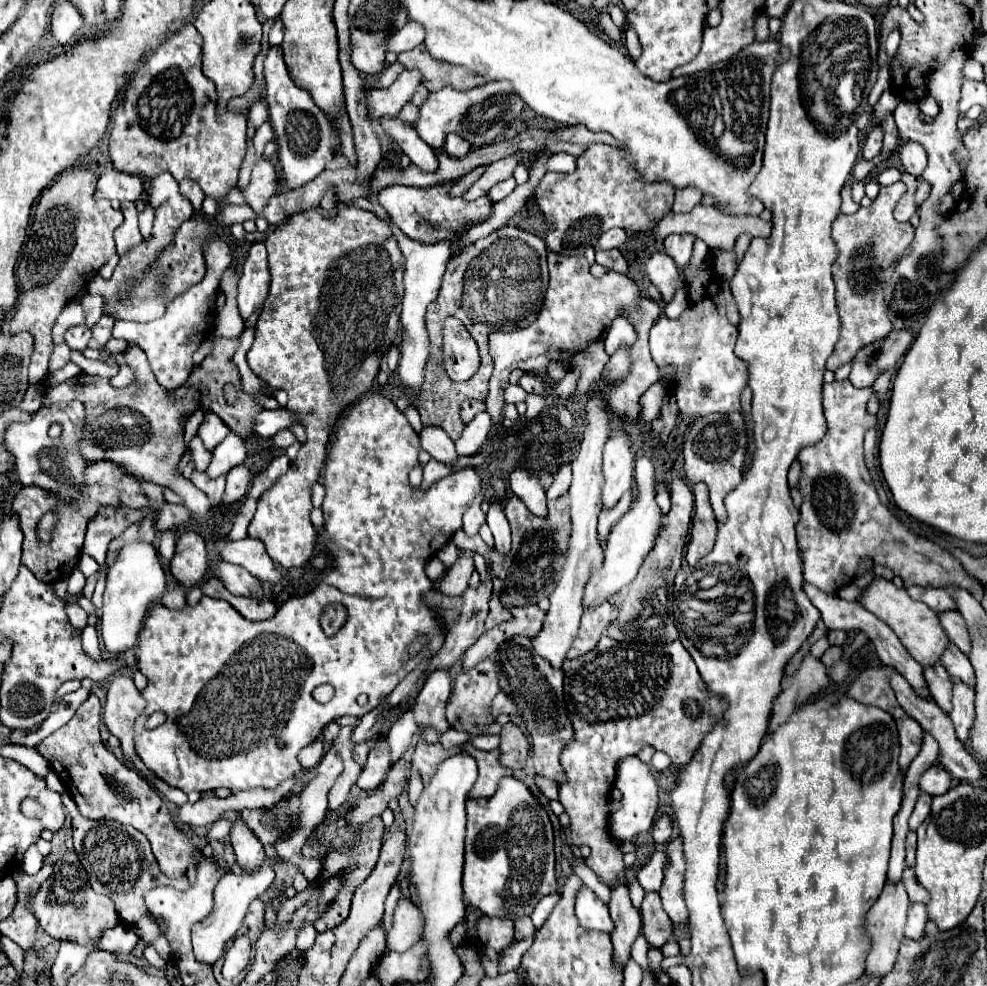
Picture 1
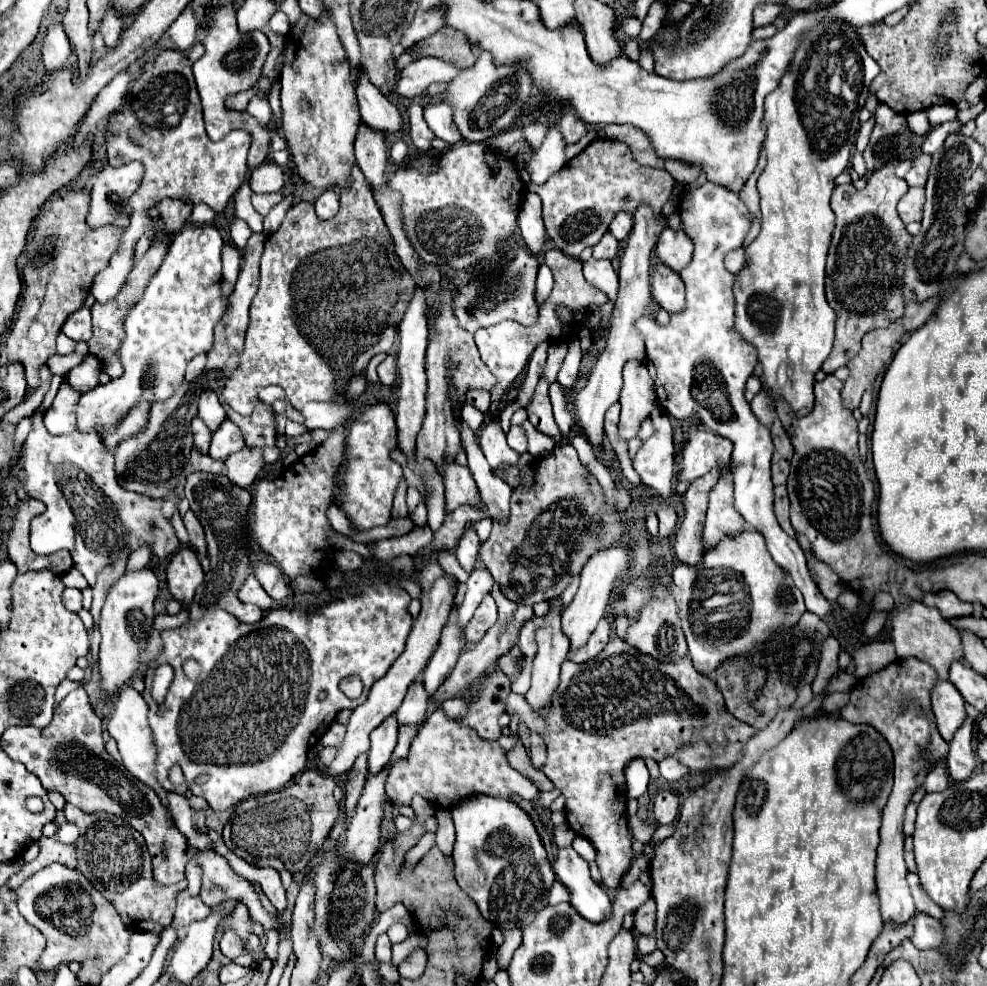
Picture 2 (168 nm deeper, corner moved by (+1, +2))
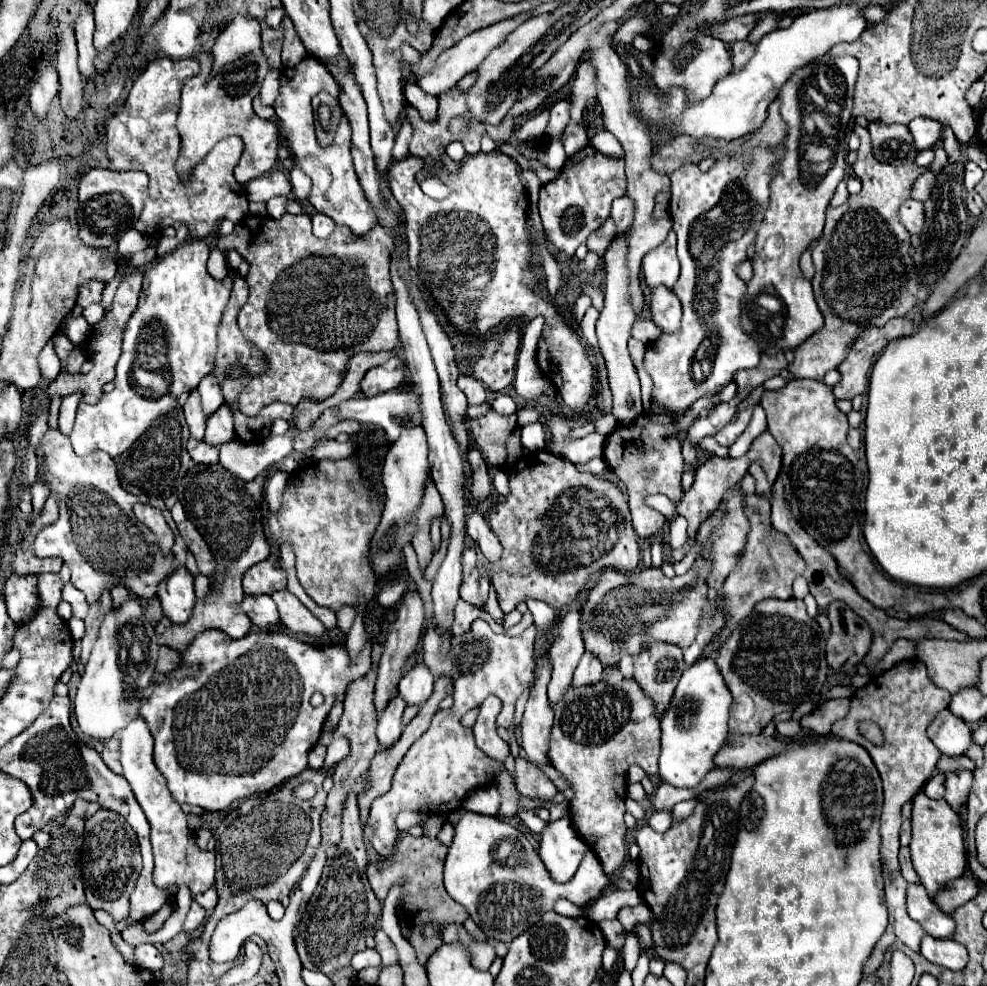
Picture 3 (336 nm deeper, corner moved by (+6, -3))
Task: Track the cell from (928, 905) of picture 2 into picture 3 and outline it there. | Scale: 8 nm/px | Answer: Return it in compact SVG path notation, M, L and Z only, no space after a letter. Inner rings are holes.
M911 883L907 887L907 913L921 923L921 927L937 937L937 939L947 939L953 935L955 931L955 923L951 919L951 915L945 915L935 903L933 899L929 899L927 891L923 885L915 885Z

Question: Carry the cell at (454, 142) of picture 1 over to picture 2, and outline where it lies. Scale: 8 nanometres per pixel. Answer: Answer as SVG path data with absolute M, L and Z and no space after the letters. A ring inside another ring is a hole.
M430 102L424 106L424 118L430 126L430 130L446 140L448 144L456 144L462 140L456 124L454 124L454 116L452 116L452 108L448 102Z

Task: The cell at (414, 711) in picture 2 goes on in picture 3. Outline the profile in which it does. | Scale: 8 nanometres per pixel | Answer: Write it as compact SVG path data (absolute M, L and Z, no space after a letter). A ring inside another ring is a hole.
M417 663L417 667L413 667L413 671L409 671L399 681L399 693L407 705L421 707L431 697L433 683L435 683L435 677L429 673L427 665Z

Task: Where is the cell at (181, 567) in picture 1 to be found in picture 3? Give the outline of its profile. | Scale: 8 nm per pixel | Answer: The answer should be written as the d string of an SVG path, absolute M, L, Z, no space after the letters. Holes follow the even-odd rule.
M177 567L173 575L163 579L157 589L157 597L161 599L163 613L177 625L185 623L191 615L195 605L195 591L193 591L193 575L187 567Z

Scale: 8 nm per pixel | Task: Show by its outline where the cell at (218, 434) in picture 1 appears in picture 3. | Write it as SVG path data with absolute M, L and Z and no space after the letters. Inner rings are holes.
M207 375L199 385L197 385L199 397L201 397L201 405L203 405L203 413L205 417L213 415L213 411L217 411L217 407L223 405L223 397L221 397L221 389L217 385L215 375Z

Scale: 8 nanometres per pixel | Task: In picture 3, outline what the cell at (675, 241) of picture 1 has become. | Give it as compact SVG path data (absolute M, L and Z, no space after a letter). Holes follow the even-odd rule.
M671 231L659 247L643 257L643 275L649 287L665 285L671 289L679 279L679 259L675 245L675 233Z

